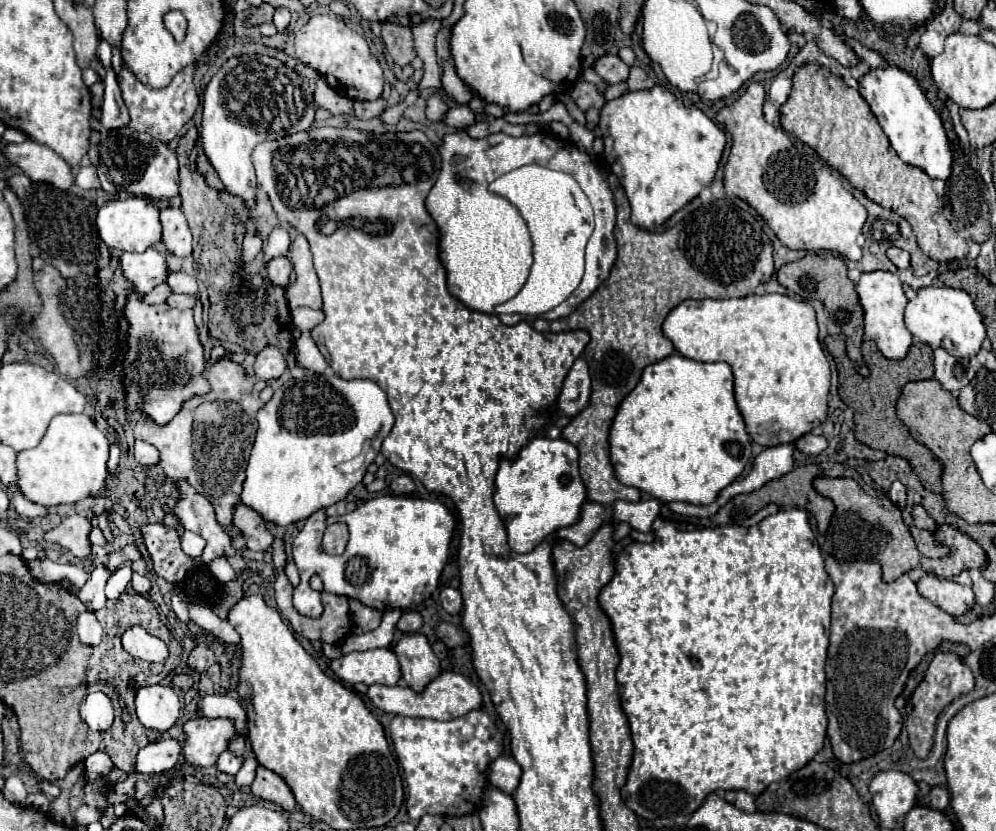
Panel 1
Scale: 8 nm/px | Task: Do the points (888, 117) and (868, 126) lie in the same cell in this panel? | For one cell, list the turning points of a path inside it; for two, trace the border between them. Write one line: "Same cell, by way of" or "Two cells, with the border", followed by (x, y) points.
Two cells, with the border (858, 90), (863, 100), (869, 104), (871, 112), (877, 117), (883, 132), (889, 138), (889, 142), (895, 149), (897, 156), (903, 162), (914, 166)

